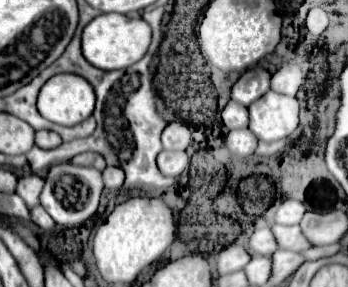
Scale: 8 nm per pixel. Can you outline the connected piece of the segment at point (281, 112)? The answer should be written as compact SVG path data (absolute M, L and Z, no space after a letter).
M276 91L262 95L250 109L250 129L260 141L278 141L298 129L300 105L296 97Z

